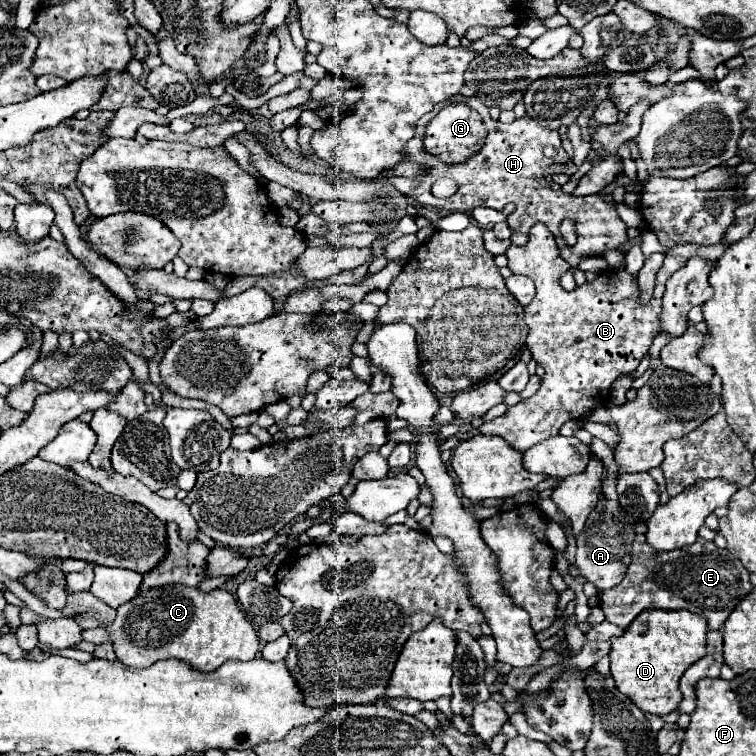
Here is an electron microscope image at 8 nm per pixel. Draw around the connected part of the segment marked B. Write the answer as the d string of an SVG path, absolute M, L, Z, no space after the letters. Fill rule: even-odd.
M626 270L602 272L594 282L586 282L572 292L564 290L562 286L536 286L534 300L524 308L524 322L528 326L526 346L530 348L532 358L546 370L540 390L534 396L508 408L506 414L484 422L480 432L488 436L502 436L512 448L524 452L532 444L558 436L558 430L564 422L586 418L592 410L608 402L612 384L618 376L634 372L638 368L654 336L658 334L660 312L662 296L654 297L653 292L648 304L640 304L637 281L632 280Z

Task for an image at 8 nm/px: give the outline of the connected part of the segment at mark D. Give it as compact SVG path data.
M644 610L640 612L632 624L624 630L622 636L616 636L610 640L610 674L616 680L616 688L626 694L642 712L666 716L678 708L682 702L682 692L678 688L678 682L688 666L692 666L696 660L700 660L706 652L706 632L708 624L702 620L702 616L694 616L692 612L678 612L678 610Z

